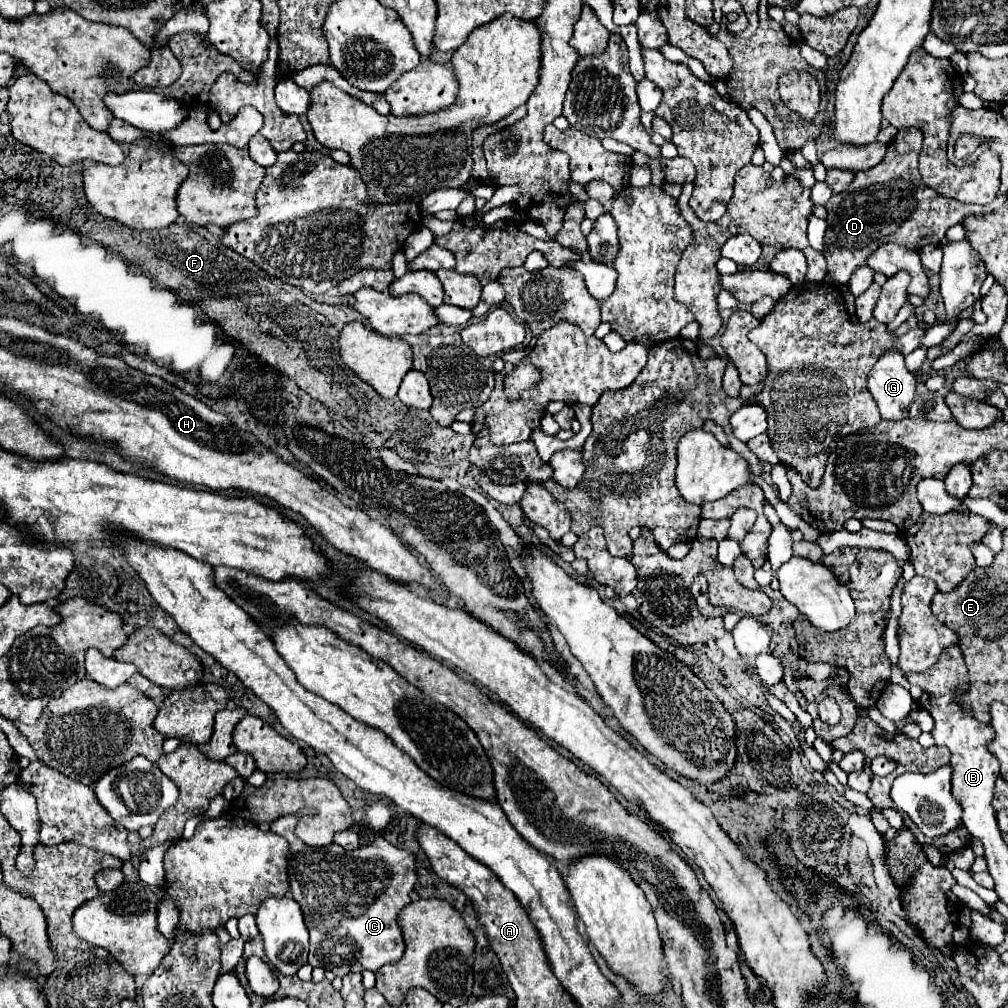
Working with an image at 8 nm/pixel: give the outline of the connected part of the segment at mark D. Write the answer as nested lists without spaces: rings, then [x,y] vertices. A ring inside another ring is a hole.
[[[899,129],[897,137],[887,145],[885,159],[867,171],[859,171],[847,191],[833,195],[825,203],[827,231],[823,241],[831,281],[847,285],[851,273],[865,265],[869,255],[883,243],[897,243],[913,251],[929,243],[939,245],[949,227],[963,223],[969,213],[975,213],[971,205],[941,197],[921,181],[917,168],[922,142],[919,129]],[[907,195],[915,197],[917,203],[907,203]]]

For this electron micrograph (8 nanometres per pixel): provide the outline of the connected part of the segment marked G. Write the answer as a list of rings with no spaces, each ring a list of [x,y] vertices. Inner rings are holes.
[[[887,351],[869,371],[867,389],[877,401],[881,419],[901,421],[907,407],[915,399],[917,379],[905,367],[905,357],[899,351]]]

